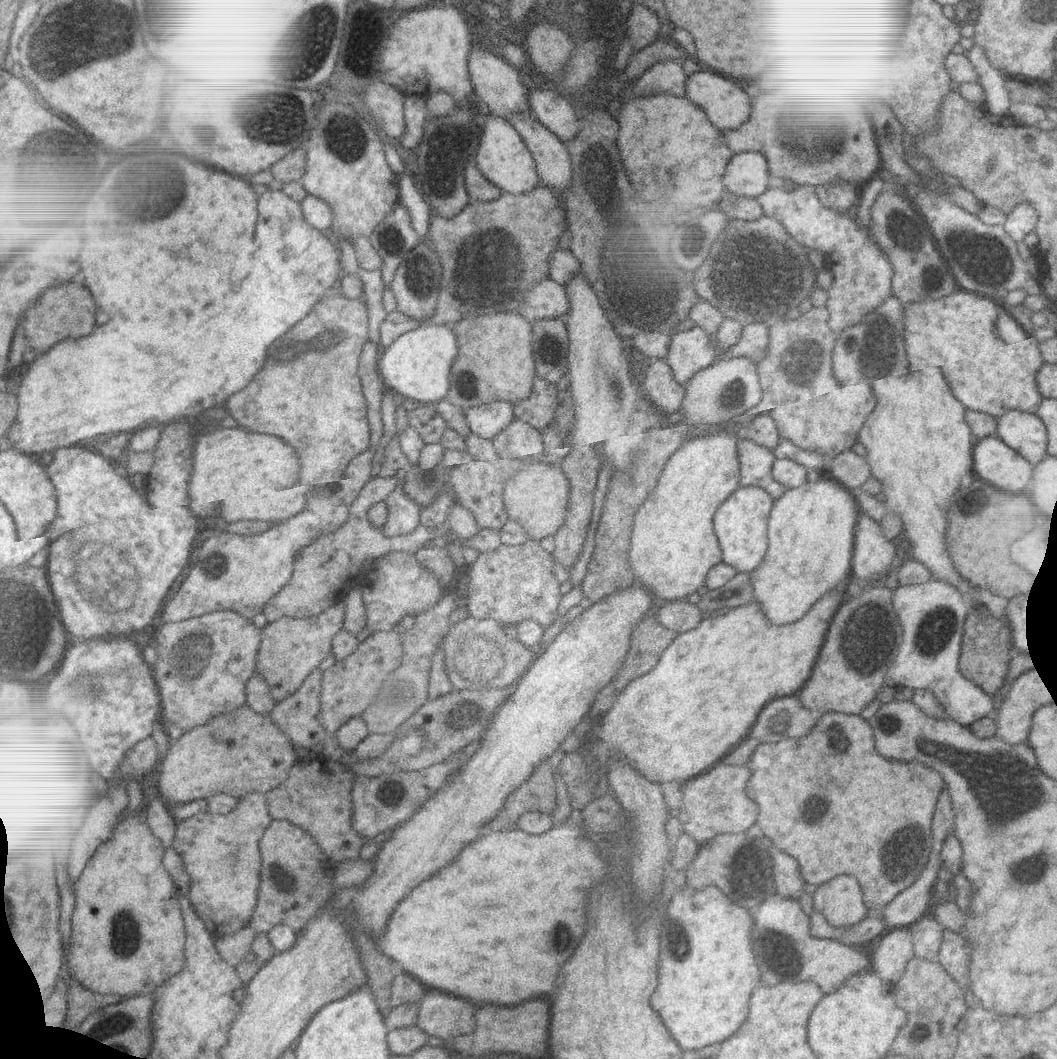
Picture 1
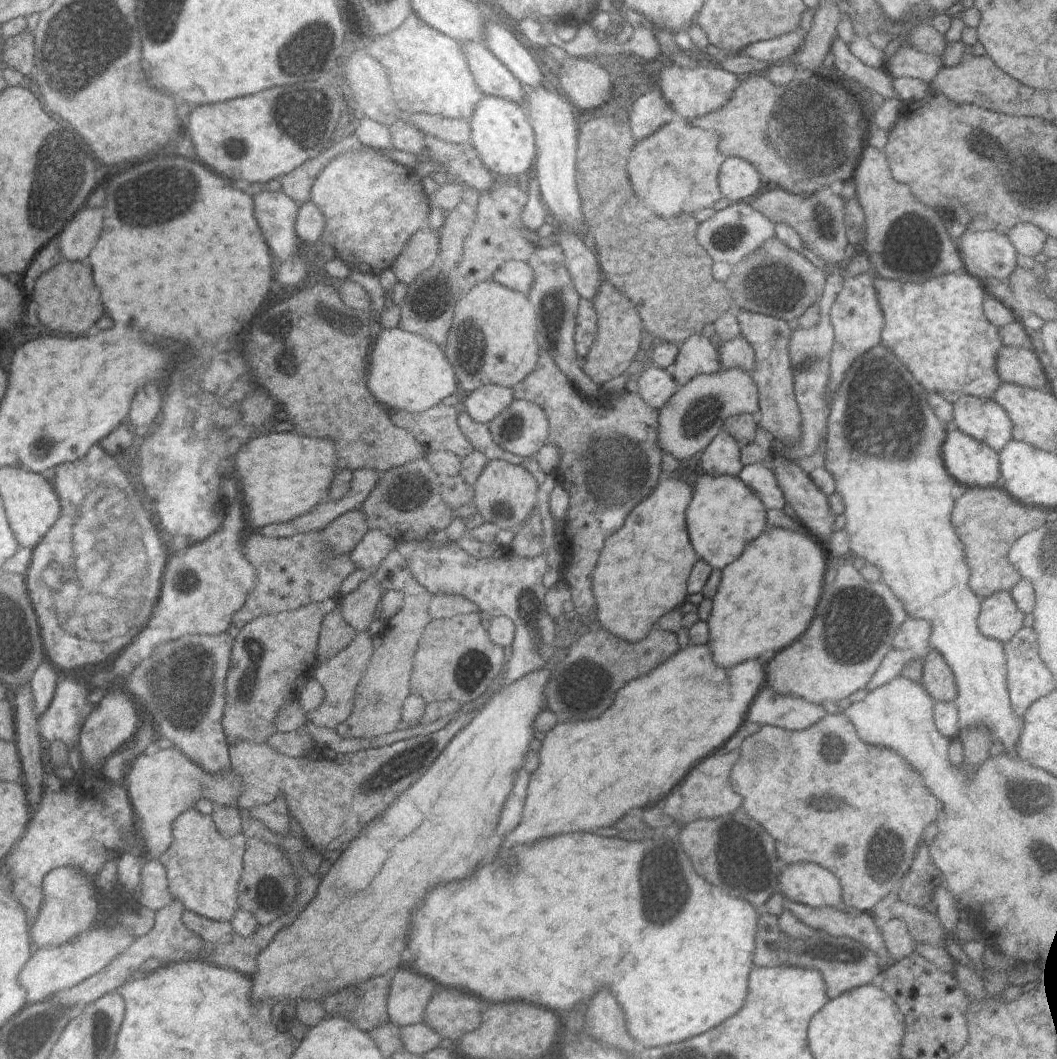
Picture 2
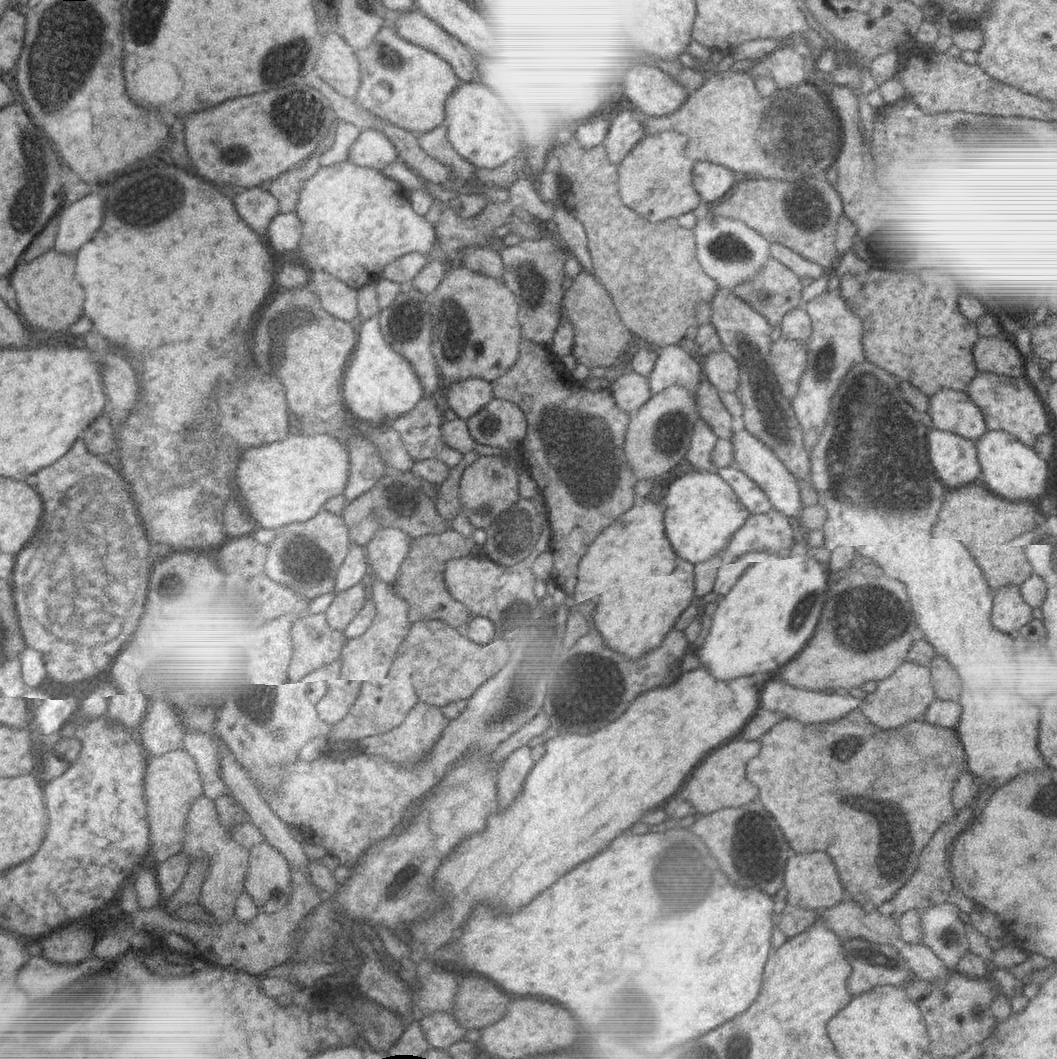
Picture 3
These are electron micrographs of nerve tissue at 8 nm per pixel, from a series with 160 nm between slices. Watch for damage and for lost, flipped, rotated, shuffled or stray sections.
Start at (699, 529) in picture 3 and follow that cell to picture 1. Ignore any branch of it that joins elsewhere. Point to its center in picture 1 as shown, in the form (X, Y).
(742, 522)

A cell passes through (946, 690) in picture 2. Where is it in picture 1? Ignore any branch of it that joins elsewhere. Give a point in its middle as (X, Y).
(984, 658)

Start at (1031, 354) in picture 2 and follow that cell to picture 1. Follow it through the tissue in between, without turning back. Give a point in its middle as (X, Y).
(1055, 381)

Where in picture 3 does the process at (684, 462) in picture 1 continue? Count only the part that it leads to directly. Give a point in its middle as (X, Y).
(624, 574)

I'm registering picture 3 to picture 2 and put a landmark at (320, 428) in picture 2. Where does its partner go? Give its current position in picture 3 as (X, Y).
(307, 430)

